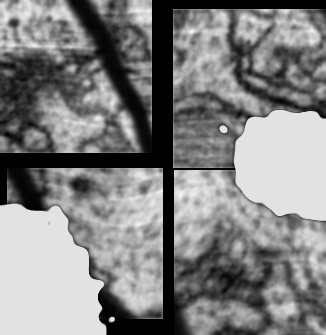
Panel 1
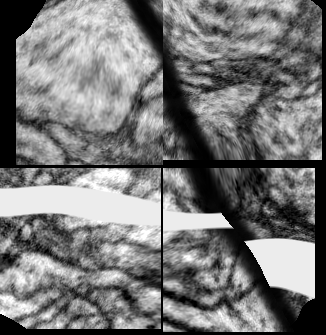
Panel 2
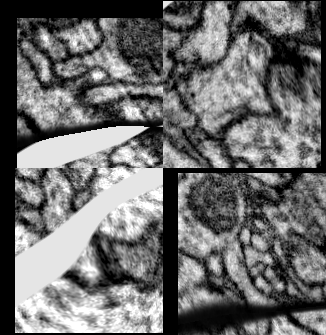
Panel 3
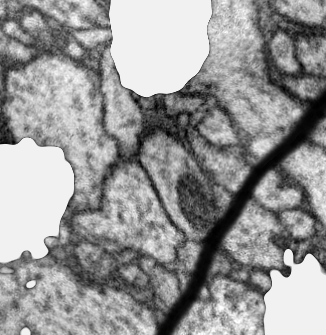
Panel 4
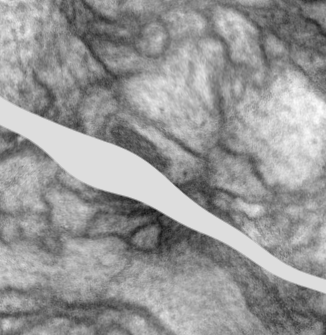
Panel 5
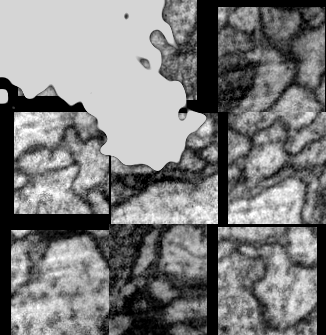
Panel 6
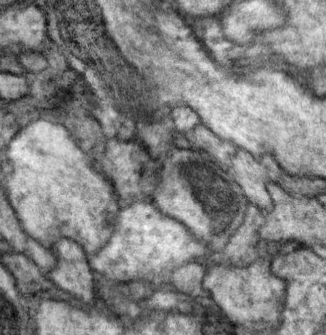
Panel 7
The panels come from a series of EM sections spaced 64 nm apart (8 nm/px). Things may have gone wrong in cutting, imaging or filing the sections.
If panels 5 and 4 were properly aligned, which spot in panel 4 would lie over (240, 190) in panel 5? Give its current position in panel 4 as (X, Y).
(128, 105)

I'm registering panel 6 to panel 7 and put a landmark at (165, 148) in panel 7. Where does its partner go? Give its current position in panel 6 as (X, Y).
(269, 45)

